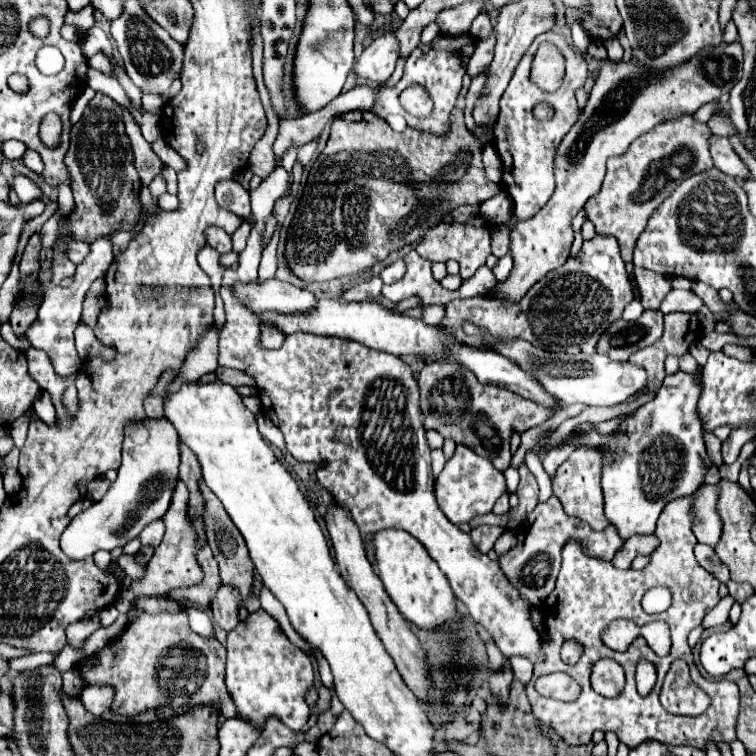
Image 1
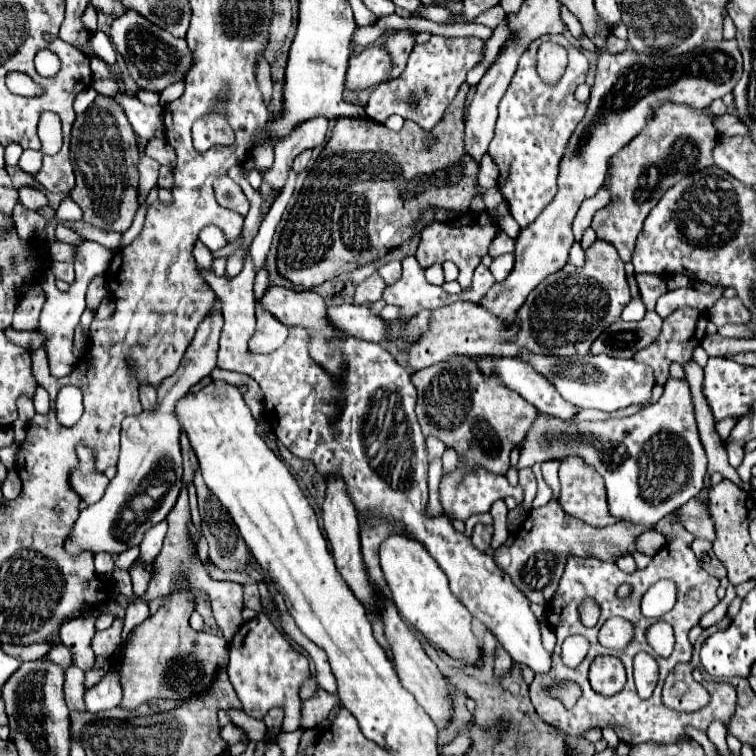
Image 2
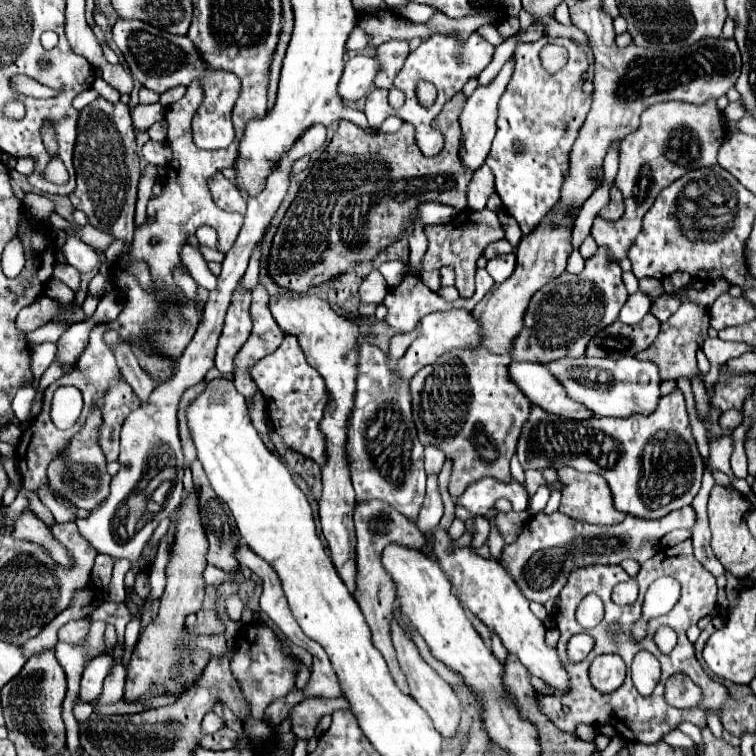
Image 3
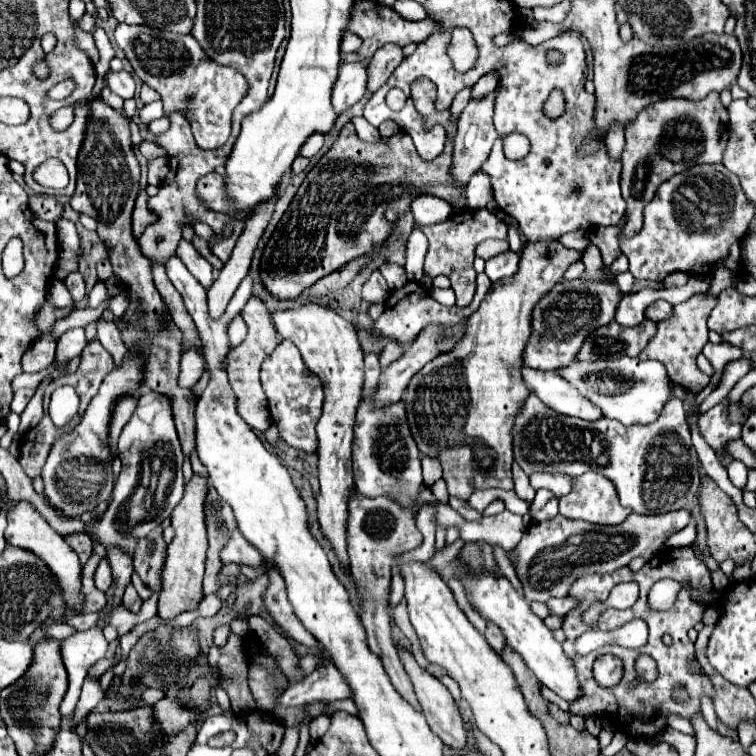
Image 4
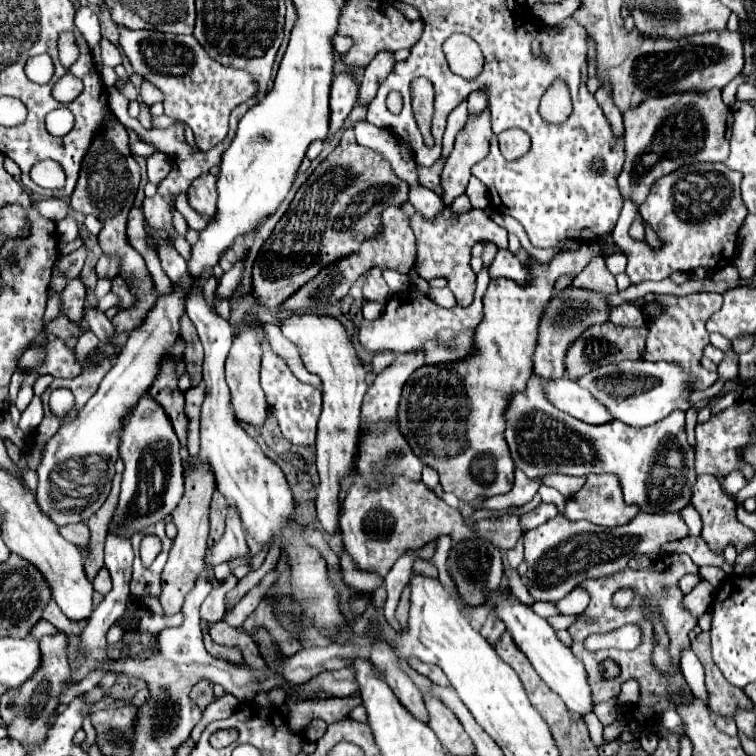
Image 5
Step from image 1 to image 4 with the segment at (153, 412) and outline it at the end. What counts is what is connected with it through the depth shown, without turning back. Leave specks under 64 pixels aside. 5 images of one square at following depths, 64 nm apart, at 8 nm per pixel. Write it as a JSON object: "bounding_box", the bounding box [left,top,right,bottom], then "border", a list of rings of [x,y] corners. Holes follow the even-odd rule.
{"bounding_box":[96,318,128,362],"border":[[[102,318],[96,320],[96,330],[98,330],[98,340],[100,344],[112,354],[114,362],[122,362],[122,358],[126,356],[128,348],[122,344],[120,340],[120,330],[116,326],[116,322],[106,322]]]}

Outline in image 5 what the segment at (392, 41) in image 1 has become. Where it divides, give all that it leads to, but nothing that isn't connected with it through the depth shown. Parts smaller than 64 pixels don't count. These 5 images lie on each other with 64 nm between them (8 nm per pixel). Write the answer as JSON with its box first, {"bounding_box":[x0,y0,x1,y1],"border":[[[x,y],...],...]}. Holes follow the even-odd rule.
{"bounding_box":[328,72,358,138],"border":[[[344,72],[334,78],[332,90],[330,90],[330,130],[328,138],[334,138],[334,134],[344,126],[344,120],[348,118],[350,110],[354,108],[358,100],[358,84],[352,78],[352,72]]]}

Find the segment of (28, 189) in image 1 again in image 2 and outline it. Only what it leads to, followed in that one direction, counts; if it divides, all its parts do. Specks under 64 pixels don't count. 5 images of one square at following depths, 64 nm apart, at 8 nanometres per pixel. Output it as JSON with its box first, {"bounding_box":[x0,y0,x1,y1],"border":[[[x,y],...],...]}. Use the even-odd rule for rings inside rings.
{"bounding_box":[18,186,48,210],"border":[[[24,186],[24,188],[20,188],[18,192],[20,192],[20,202],[22,202],[28,210],[40,210],[40,208],[48,206],[48,198],[44,196],[44,192],[40,192],[40,190],[36,190],[36,188]]]}

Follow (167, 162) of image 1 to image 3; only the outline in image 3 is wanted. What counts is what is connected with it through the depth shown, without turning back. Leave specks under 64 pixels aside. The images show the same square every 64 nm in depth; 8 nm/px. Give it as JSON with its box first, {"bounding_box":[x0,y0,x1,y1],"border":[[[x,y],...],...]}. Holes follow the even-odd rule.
{"bounding_box":[142,140,170,166],"border":[[[148,140],[144,146],[142,146],[142,156],[154,164],[154,166],[166,166],[170,162],[170,148],[166,142],[152,142]]]}

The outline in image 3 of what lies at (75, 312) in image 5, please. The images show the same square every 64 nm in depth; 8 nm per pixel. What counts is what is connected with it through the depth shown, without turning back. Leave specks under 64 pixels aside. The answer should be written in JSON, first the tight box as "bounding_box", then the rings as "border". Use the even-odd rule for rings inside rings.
{"bounding_box":[54,264,80,294],"border":[[[56,264],[54,276],[56,276],[58,280],[62,280],[68,288],[72,288],[74,294],[80,292],[80,274],[76,272],[76,268],[72,268],[72,266],[68,266],[68,264]]]}

